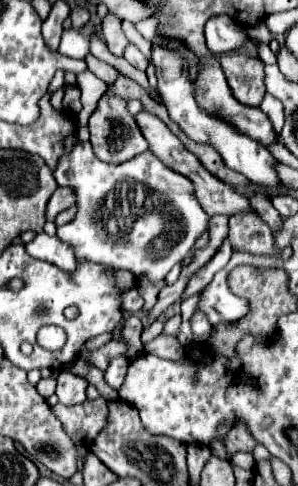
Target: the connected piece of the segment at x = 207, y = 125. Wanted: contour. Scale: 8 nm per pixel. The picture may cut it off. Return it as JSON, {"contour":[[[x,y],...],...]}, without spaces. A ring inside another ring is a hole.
{"contour":[[[155,46],[153,48],[153,62],[157,66],[159,92],[161,92],[163,100],[165,100],[169,116],[181,126],[181,130],[189,138],[193,138],[197,142],[209,142],[211,146],[215,146],[215,150],[221,154],[225,166],[235,170],[235,172],[239,172],[239,174],[243,174],[251,182],[267,186],[267,188],[279,188],[281,186],[281,182],[279,182],[279,178],[277,178],[277,174],[273,170],[273,164],[277,160],[269,154],[269,150],[263,144],[251,140],[249,136],[239,134],[233,126],[229,126],[223,120],[219,120],[219,118],[211,116],[211,114],[205,114],[205,112],[201,112],[197,108],[197,102],[193,98],[193,84],[191,84],[191,78],[189,78],[189,70],[187,70],[187,64],[185,64],[185,60],[181,56]]]}

